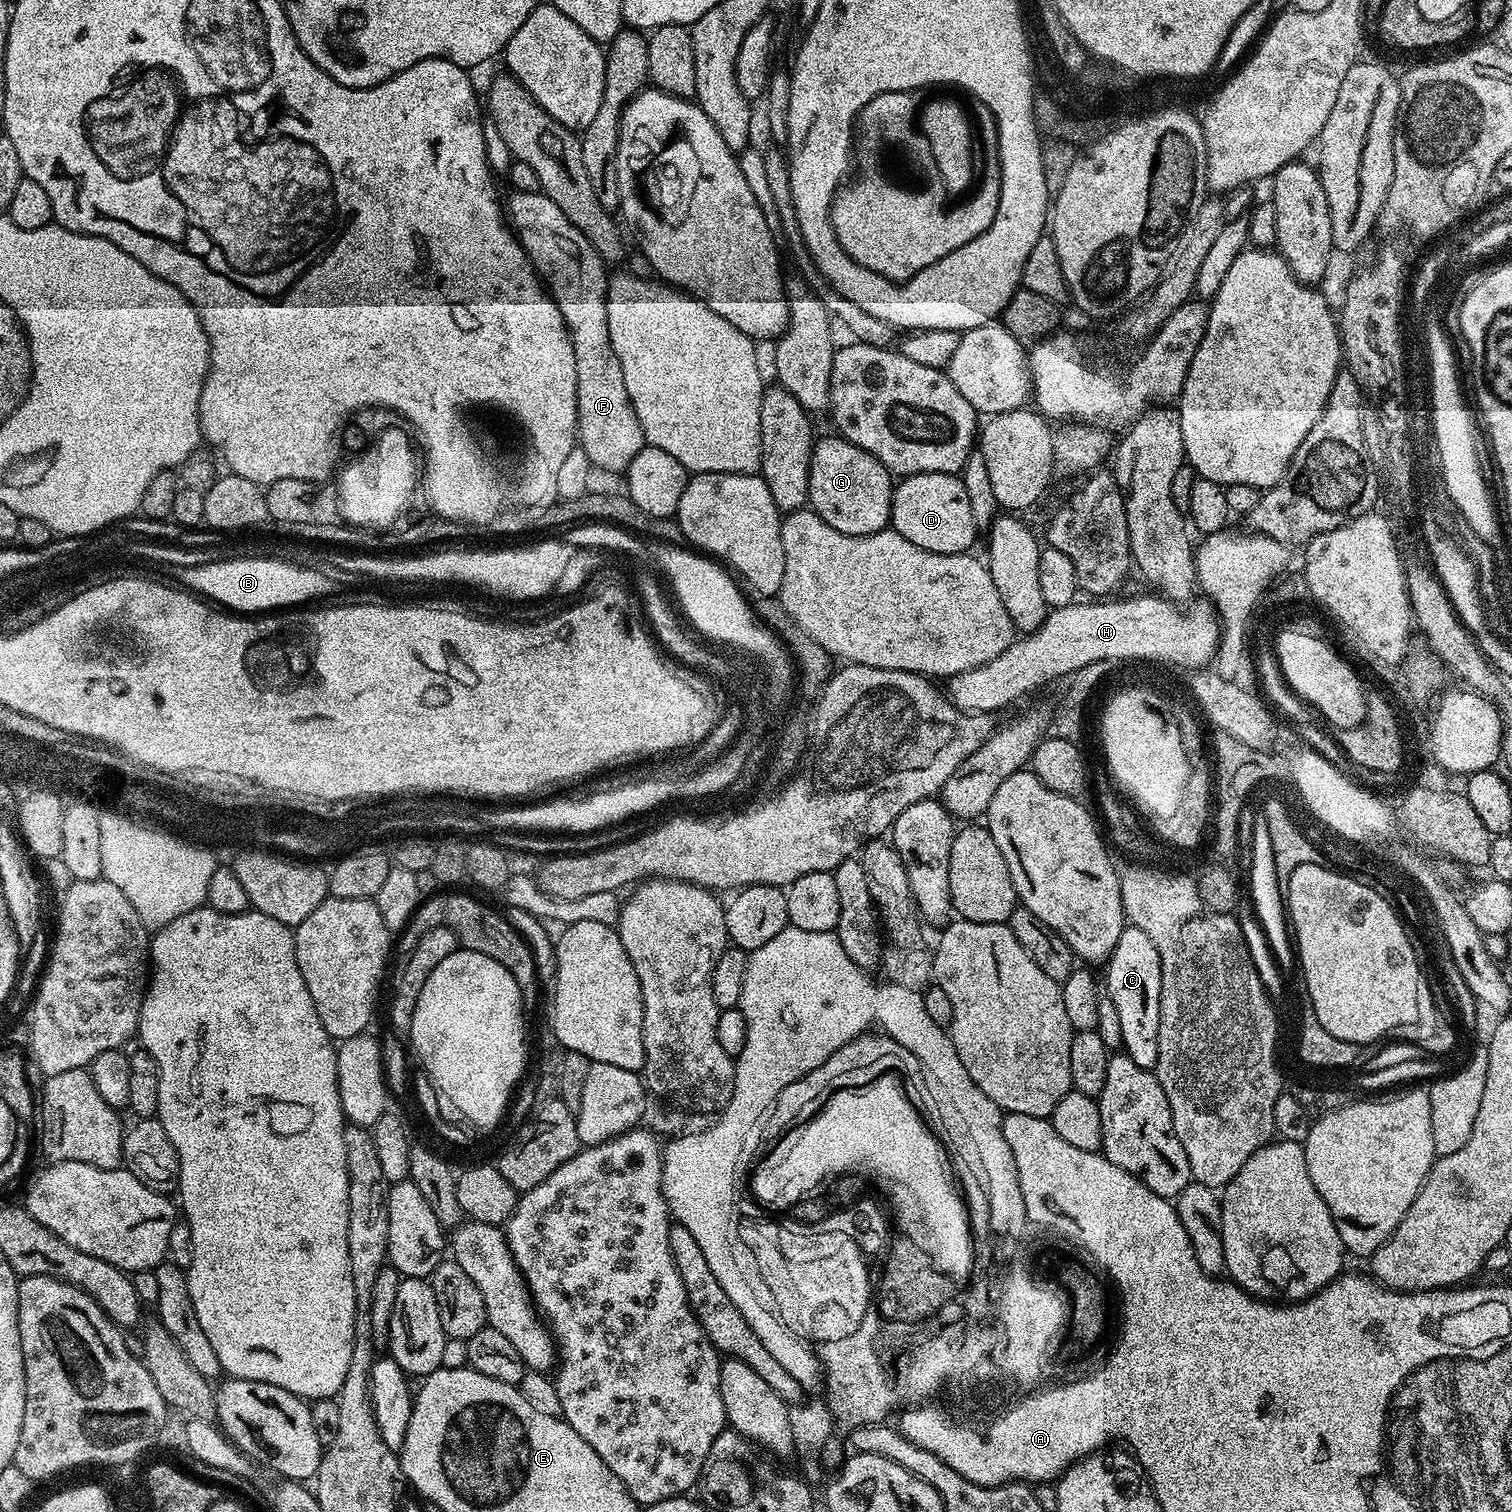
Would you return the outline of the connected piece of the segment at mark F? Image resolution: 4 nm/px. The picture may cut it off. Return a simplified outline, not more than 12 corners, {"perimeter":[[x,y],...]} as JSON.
{"perimeter":[[514,190],[517,237],[571,334],[579,447],[627,473],[646,441],[610,340],[610,276],[549,196]]}

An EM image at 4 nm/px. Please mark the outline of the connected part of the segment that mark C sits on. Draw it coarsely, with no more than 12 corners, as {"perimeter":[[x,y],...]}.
{"perimeter":[[1125,927],[1107,961],[1106,994],[1123,1051],[1152,1070],[1158,1058],[1160,959]]}

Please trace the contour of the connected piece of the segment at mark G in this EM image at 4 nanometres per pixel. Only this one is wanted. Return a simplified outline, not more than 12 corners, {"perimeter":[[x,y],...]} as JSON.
{"perimeter":[[839,434],[812,445],[808,504],[847,536],[883,532],[894,476]]}

